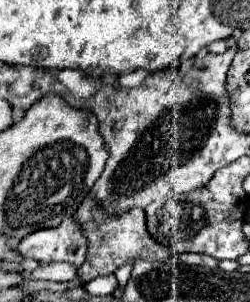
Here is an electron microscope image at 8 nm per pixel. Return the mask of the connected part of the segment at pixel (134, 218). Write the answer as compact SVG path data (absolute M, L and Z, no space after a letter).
M88 197L76 211L74 221L82 227L82 233L86 235L86 241L88 241L86 261L78 269L78 277L82 281L92 281L100 275L112 275L120 265L136 261L136 259L160 261L166 265L178 263L178 255L172 249L158 245L148 235L146 225L144 225L146 223L144 209L132 209L130 213L126 213L126 217L114 217L114 221L110 221L110 217L102 217L102 213L98 213L98 209L94 209L94 205L90 205L90 197Z

